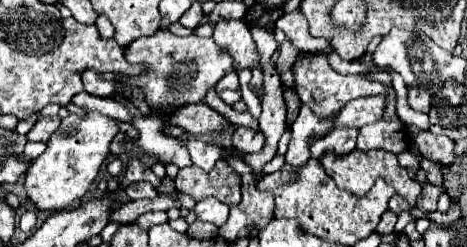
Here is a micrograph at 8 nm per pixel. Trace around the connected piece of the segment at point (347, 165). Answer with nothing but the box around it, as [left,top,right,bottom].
[320,150,422,206]

